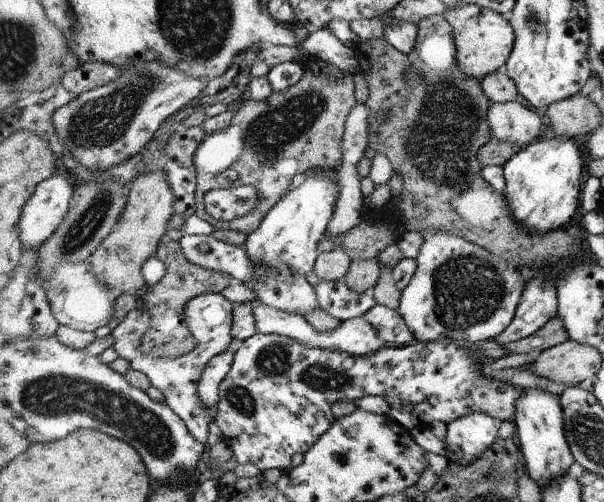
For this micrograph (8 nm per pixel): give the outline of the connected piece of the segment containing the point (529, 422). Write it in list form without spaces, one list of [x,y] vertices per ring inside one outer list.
[[[529,388],[521,391],[515,406],[514,424],[516,441],[524,457],[525,470],[539,486],[556,481],[569,473],[569,467],[575,461],[564,430],[564,408],[560,396],[542,391],[541,388]]]

